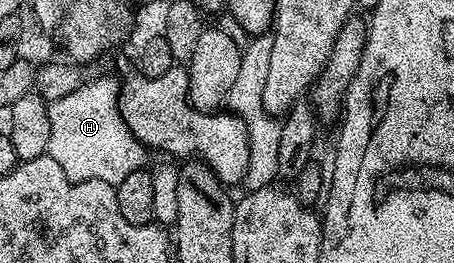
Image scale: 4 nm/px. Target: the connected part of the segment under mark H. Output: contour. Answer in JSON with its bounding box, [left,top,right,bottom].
[49,78,147,184]

